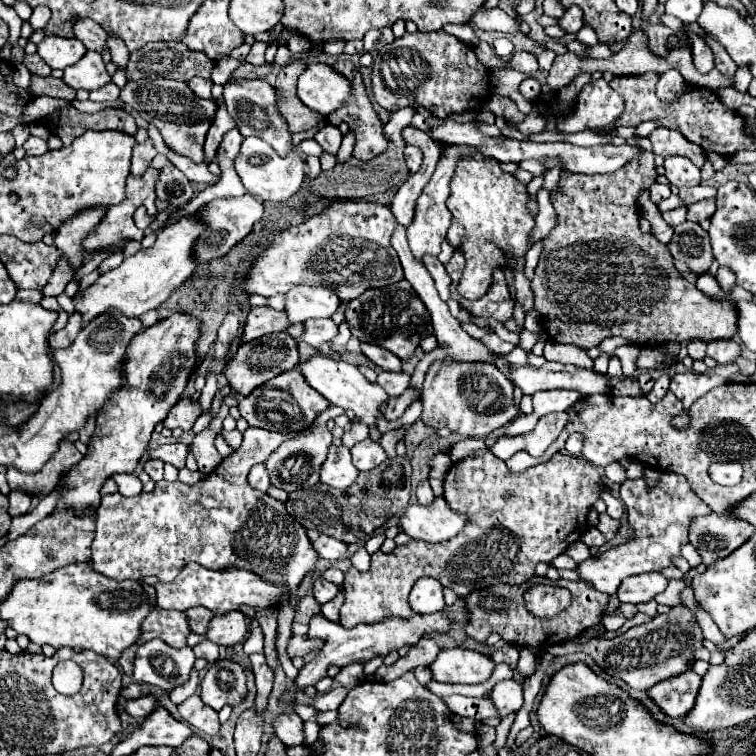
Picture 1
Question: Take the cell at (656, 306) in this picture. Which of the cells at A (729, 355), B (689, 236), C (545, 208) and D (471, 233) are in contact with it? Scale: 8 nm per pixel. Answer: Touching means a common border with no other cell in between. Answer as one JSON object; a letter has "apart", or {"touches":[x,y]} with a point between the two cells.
{"A":{"touches":[717,339]},"B":{"touches":[670,252]},"C":{"touches":[555,215]},"D":{"touches":[533,294]}}

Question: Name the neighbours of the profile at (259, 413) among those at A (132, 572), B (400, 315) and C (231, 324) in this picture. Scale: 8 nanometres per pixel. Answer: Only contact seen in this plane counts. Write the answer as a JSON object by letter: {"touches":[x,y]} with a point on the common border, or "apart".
{"A":{"touches":[269,430]},"B":"apart","C":"apart"}

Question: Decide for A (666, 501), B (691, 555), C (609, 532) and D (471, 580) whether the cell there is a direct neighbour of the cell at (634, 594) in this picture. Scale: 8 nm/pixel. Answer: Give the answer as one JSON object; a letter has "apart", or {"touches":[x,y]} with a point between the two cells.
{"A":{"touches":[634,575]},"B":"apart","C":"apart","D":"apart"}

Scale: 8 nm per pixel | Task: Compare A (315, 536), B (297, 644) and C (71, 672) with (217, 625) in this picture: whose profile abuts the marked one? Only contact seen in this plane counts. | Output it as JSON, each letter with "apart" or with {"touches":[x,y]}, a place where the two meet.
{"A":"apart","B":"apart","C":"apart"}

